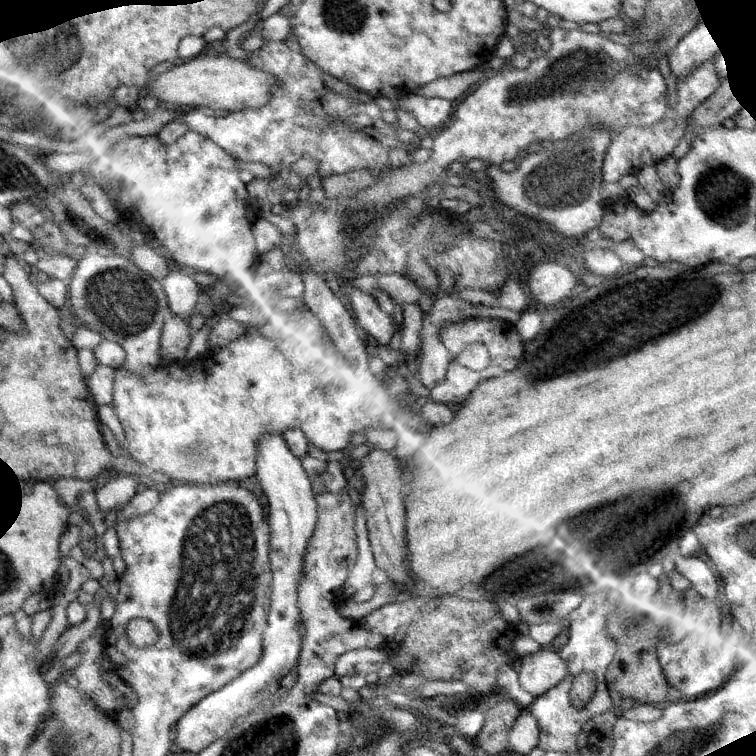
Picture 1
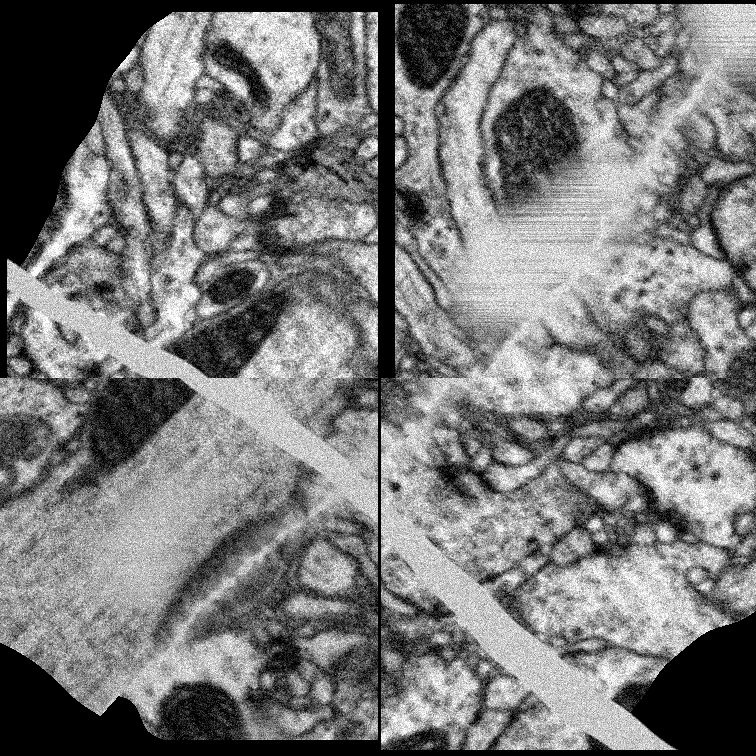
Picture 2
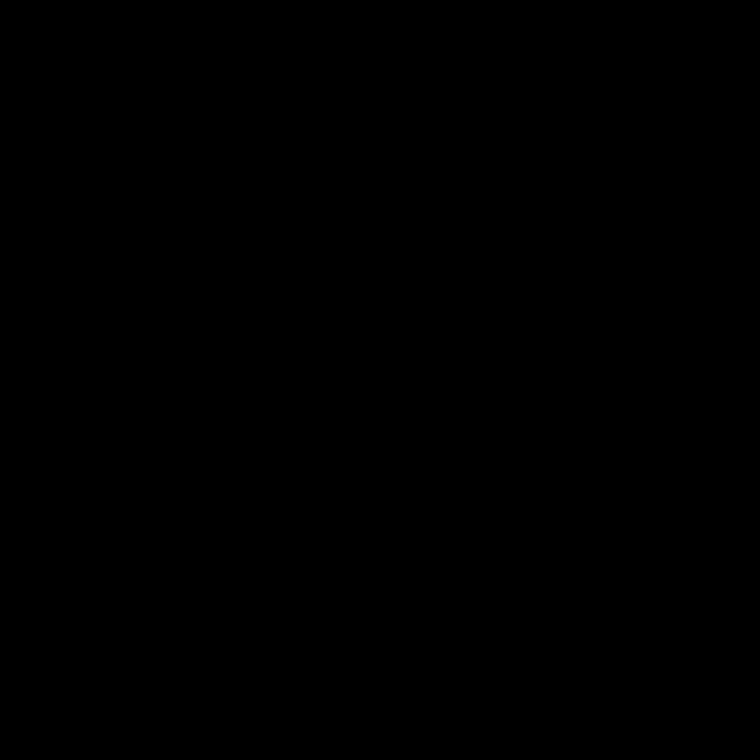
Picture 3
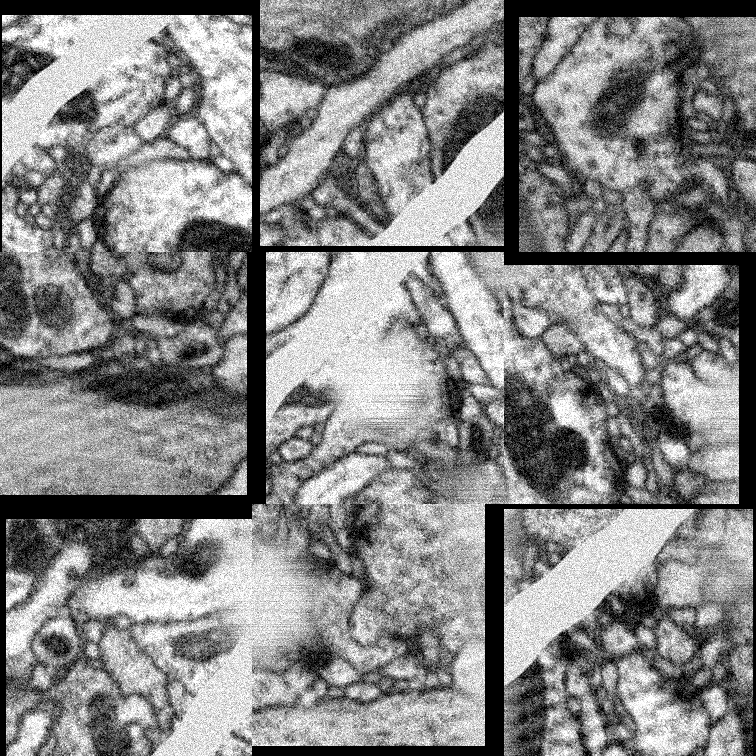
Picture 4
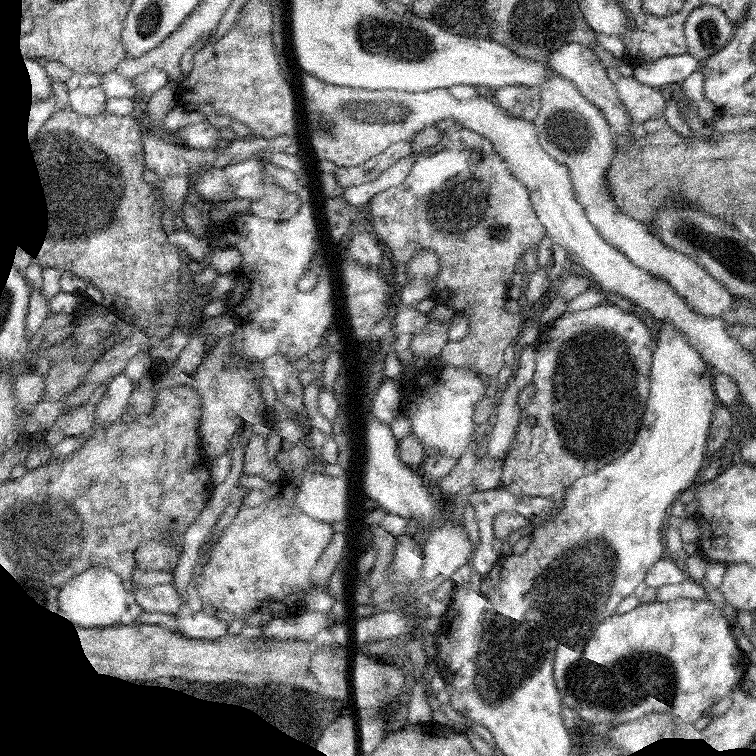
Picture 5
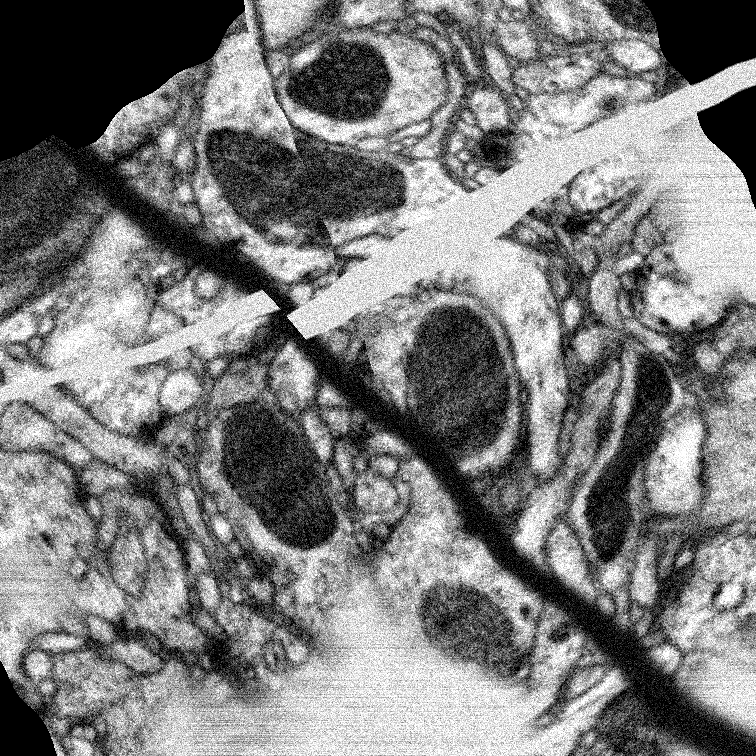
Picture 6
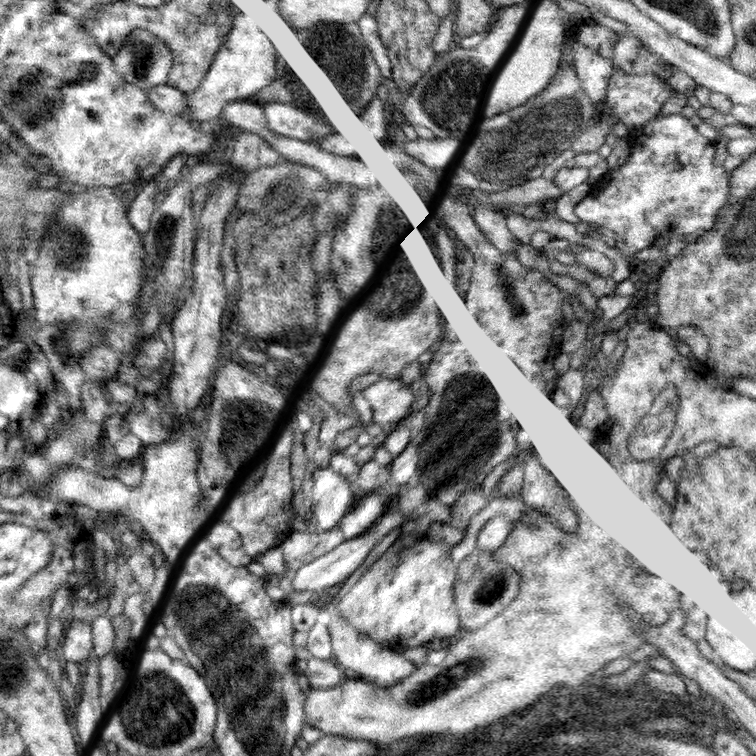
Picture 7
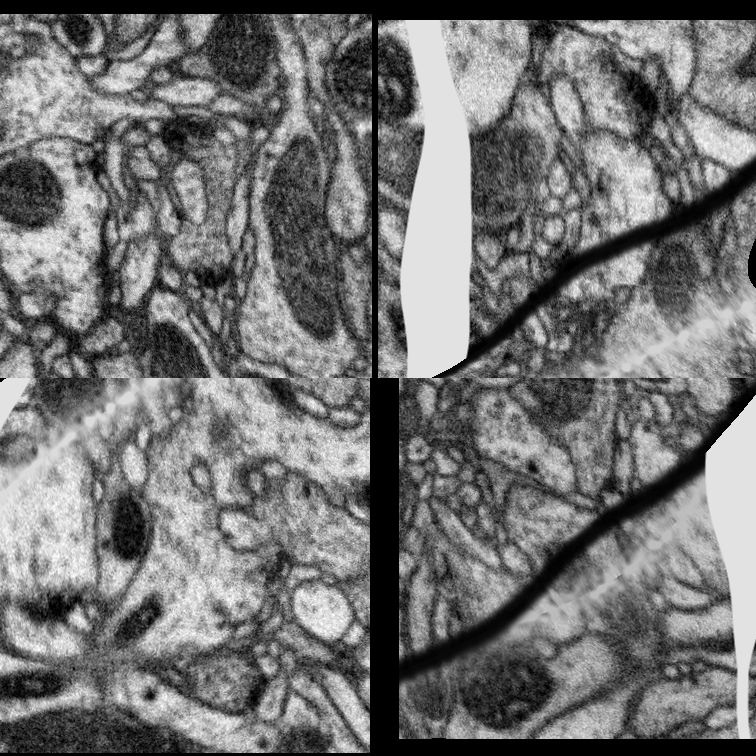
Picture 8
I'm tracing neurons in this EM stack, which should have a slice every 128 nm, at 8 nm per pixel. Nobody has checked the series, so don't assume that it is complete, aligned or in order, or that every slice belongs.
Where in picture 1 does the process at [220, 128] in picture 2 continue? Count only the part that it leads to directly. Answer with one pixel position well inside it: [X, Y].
[490, 738]

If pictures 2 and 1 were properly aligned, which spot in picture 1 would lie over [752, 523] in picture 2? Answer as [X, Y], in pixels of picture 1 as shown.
[161, 146]

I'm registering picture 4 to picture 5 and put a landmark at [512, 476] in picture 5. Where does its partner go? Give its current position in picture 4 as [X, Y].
[566, 286]

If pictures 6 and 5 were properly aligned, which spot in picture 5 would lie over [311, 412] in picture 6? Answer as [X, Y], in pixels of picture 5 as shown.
[387, 435]

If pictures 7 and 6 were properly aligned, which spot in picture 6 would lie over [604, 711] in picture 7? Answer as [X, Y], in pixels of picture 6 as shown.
[29, 286]

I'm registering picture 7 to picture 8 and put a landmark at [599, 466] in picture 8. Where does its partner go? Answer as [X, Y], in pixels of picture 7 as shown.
[263, 525]

